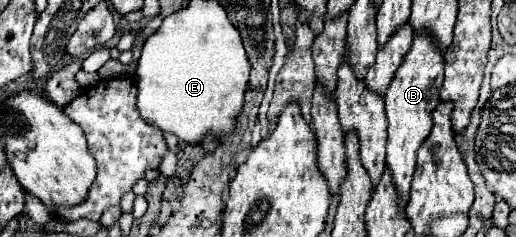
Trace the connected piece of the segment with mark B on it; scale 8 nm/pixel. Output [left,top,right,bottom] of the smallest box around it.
[385,34,443,208]

